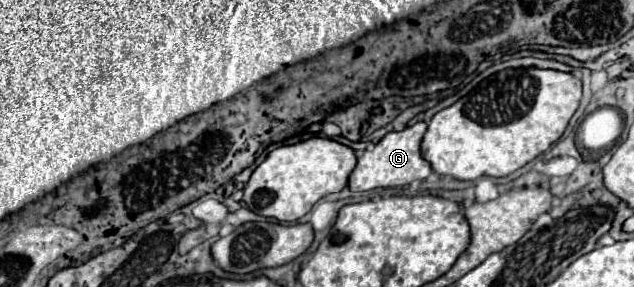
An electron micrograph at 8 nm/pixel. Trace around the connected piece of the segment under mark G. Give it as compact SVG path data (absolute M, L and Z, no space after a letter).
M416 122L414 126L404 128L402 132L386 134L372 150L366 150L362 158L358 158L358 164L348 180L348 188L352 192L362 192L374 188L398 188L398 186L408 186L414 180L426 180L432 168L420 154L420 140L424 132L426 132L426 124Z

